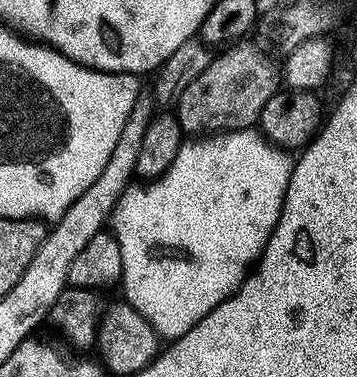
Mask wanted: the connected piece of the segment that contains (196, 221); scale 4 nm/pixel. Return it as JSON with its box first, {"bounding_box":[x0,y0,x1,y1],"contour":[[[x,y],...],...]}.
{"bounding_box":[108,129,294,341],"contour":[[[254,129],[214,133],[209,137],[194,137],[183,142],[179,155],[172,161],[171,167],[161,178],[151,179],[145,185],[140,185],[144,187],[131,185],[126,188],[125,196],[119,199],[118,204],[114,207],[114,214],[108,220],[122,254],[120,287],[126,290],[125,302],[131,303],[158,330],[159,336],[166,338],[167,335],[167,340],[170,341],[179,339],[181,335],[188,333],[188,329],[192,329],[192,325],[199,323],[213,307],[218,303],[223,303],[226,298],[238,290],[238,286],[241,285],[242,280],[246,278],[258,256],[261,255],[268,237],[274,232],[274,226],[282,212],[284,193],[288,189],[288,181],[294,168],[293,162],[289,158],[286,160],[286,155],[285,150],[275,149]]]}

